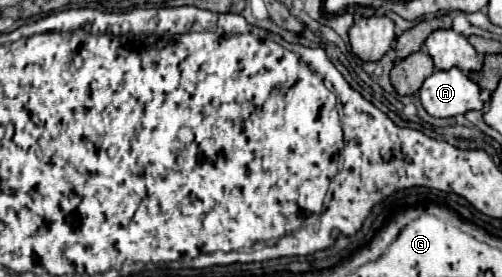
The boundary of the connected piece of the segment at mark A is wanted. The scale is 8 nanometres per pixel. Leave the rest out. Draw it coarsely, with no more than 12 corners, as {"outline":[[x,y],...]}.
{"outline":[[458,68],[436,70],[418,92],[434,118],[482,110],[480,88]]}

